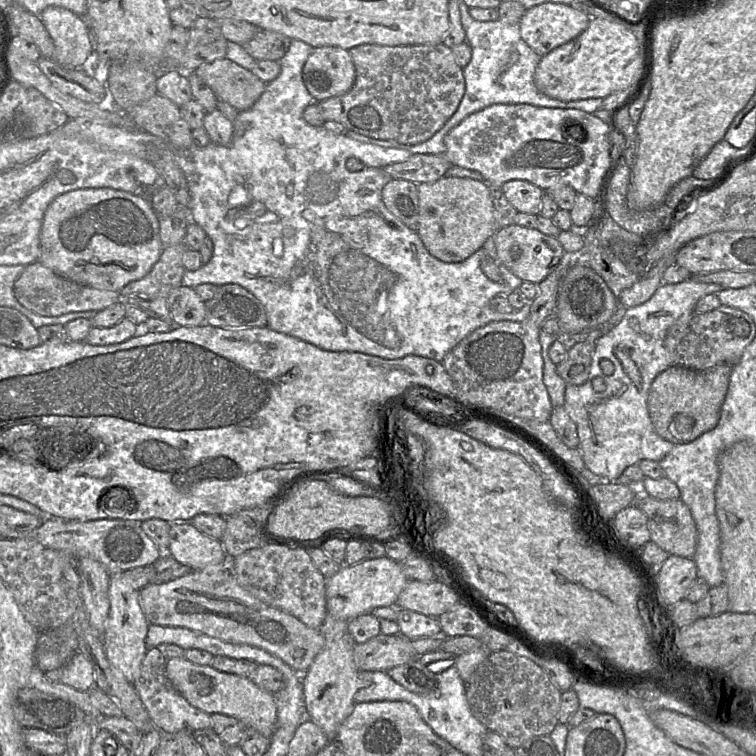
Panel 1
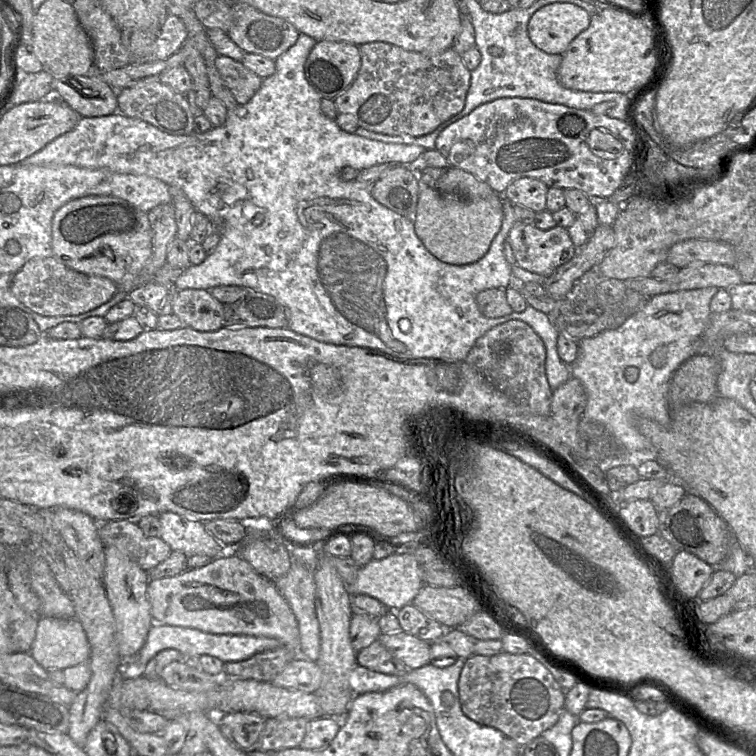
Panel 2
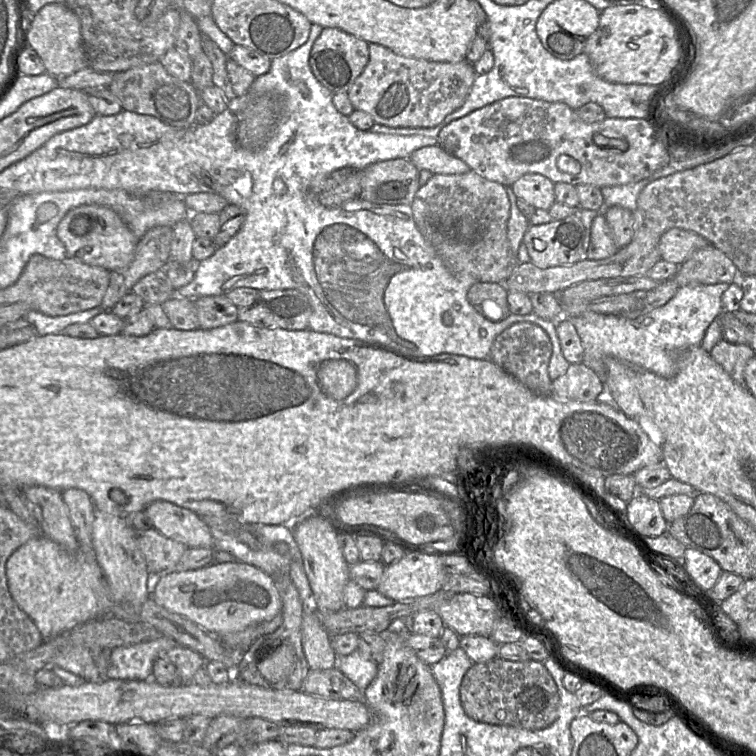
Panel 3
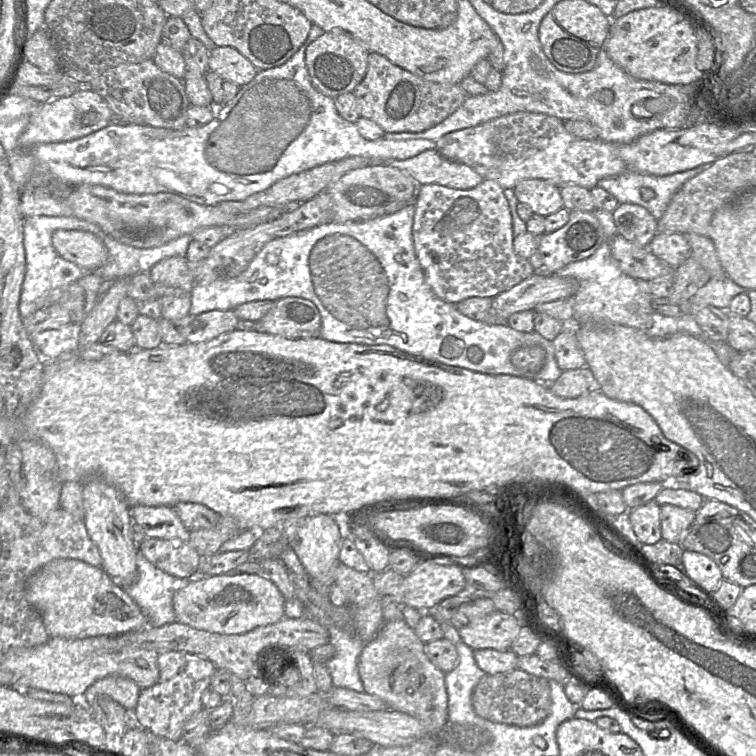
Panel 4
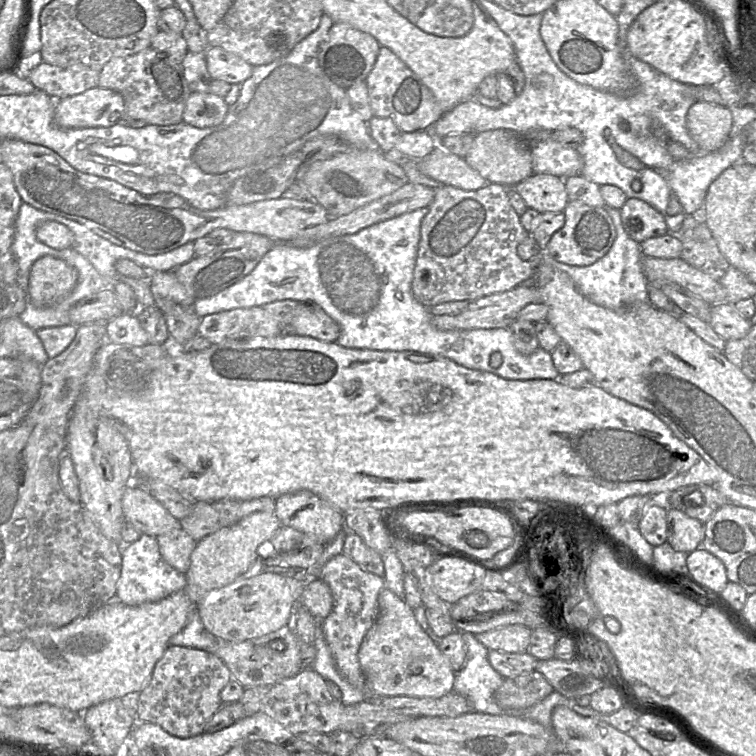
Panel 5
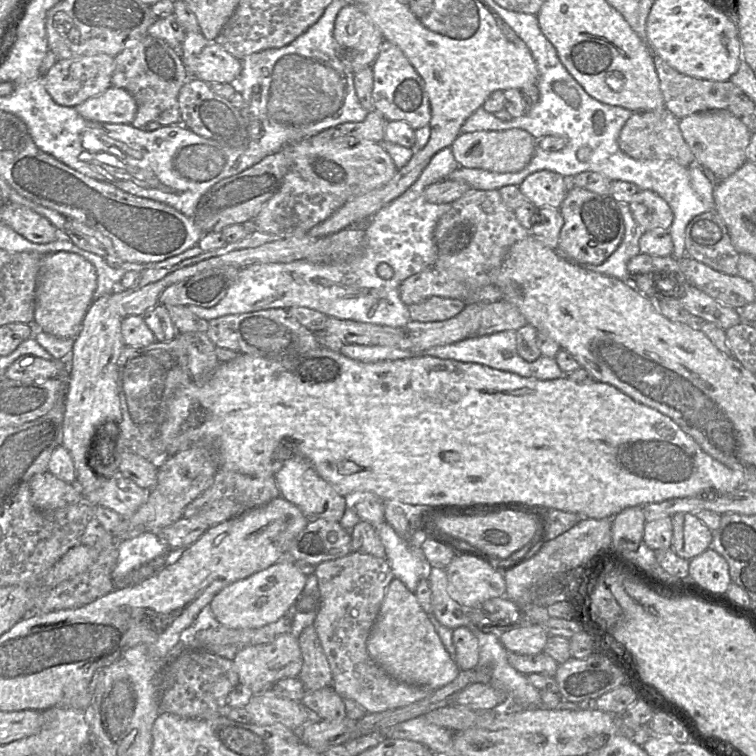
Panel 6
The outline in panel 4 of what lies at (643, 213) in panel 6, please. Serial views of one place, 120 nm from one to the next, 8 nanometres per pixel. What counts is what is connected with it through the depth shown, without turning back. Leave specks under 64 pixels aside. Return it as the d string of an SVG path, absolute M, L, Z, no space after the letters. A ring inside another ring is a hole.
M622 203L613 212L618 235L638 246L648 246L658 233L657 219L644 207Z

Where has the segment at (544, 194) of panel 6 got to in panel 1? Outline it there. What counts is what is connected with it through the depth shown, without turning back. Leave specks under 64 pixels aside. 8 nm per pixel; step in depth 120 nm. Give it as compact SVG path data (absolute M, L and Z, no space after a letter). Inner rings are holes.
M509 180L501 189L518 212L540 215L543 189L526 180Z

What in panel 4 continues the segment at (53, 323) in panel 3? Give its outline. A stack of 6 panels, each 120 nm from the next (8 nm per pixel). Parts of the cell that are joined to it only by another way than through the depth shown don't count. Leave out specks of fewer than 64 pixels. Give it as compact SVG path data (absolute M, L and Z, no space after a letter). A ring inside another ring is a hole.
M69 323L57 329L35 332L27 327L35 348L44 360L54 360L63 353L75 352L79 347L80 323Z

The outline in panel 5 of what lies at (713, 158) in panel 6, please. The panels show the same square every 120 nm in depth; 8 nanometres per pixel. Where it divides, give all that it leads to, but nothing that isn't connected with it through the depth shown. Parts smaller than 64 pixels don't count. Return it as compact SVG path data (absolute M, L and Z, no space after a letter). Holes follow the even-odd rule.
M696 102L686 116L686 127L700 149L714 152L728 141L733 126L730 109L724 105Z

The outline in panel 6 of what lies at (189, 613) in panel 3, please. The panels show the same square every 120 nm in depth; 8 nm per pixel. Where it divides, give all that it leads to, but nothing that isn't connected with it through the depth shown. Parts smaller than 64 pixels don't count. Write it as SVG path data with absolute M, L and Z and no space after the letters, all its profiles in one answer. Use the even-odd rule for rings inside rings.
M282 559L218 592L208 605L217 625L228 629L254 629L271 624L293 610L307 582L294 562Z

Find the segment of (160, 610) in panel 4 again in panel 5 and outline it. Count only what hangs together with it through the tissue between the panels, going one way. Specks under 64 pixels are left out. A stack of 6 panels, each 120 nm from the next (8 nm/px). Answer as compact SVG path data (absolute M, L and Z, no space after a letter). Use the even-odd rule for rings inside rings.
M142 534L137 541L122 545L122 565L116 592L119 601L131 606L156 602L183 590L185 585L185 574L163 559L156 537ZM196 608L191 610L190 618L184 628L171 637L170 645L184 646L205 651L214 650L224 641L210 633L203 625Z

